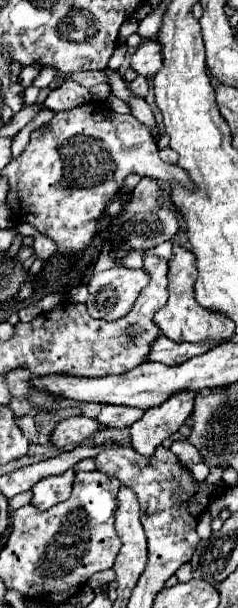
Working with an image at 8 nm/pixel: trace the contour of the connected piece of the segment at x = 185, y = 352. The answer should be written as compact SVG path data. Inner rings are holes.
M159 337L159 341L155 341L151 345L151 355L149 361L159 361L165 365L179 365L195 355L201 355L205 351L209 351L211 347L215 347L215 341L207 341L207 343L175 343L167 337Z

